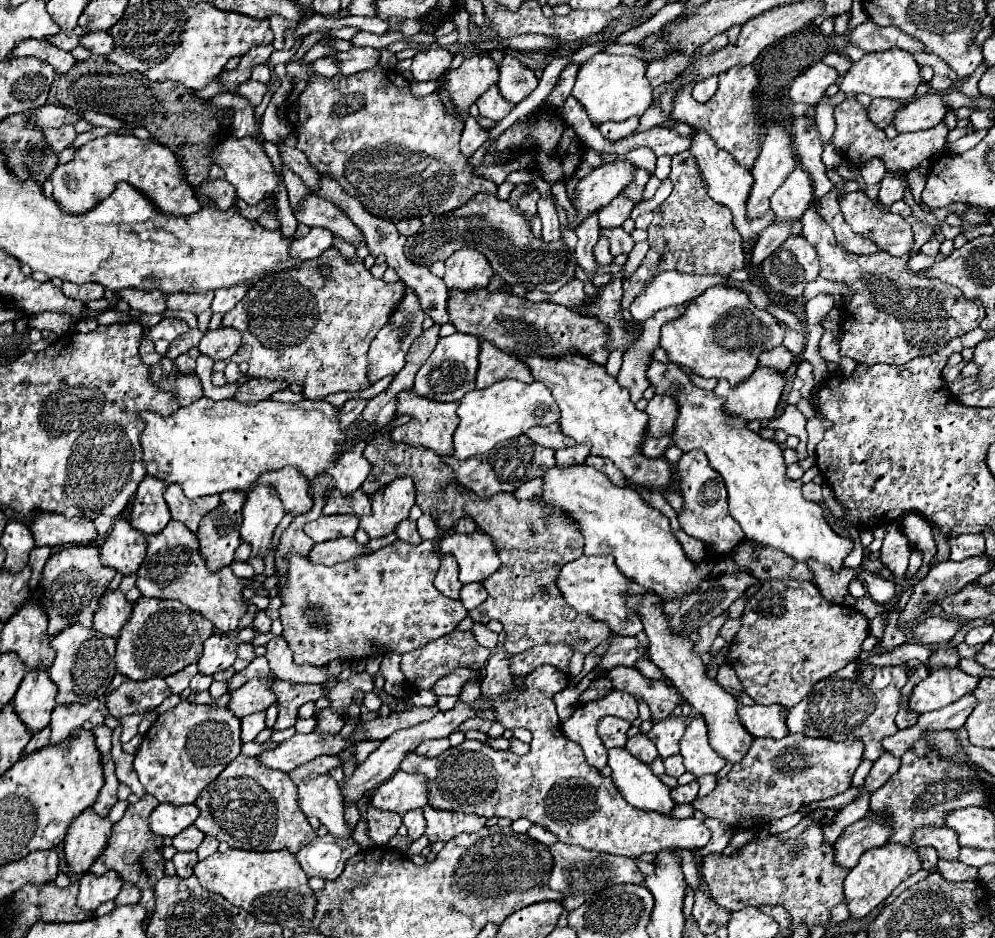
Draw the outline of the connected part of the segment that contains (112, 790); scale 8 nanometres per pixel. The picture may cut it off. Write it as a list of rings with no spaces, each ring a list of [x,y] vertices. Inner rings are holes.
[[[108,760],[106,766],[104,766],[104,780],[106,780],[106,782],[104,782],[104,786],[102,786],[100,794],[98,794],[98,800],[96,800],[96,804],[92,806],[98,816],[108,816],[110,808],[118,802],[118,798],[116,798],[116,788],[118,788],[120,782],[118,782],[118,778],[116,778],[116,774],[114,774],[114,762],[112,762],[112,760]]]

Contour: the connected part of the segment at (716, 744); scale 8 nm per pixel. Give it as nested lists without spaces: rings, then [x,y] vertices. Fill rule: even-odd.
[[[634,582],[630,586],[630,596],[632,598],[628,600],[628,606],[636,606],[636,610],[642,614],[644,632],[650,638],[650,648],[648,648],[650,660],[664,672],[664,676],[668,676],[674,682],[674,686],[690,702],[690,706],[698,714],[704,716],[714,752],[720,754],[722,758],[726,758],[730,764],[742,762],[744,754],[750,750],[750,746],[754,742],[754,736],[748,734],[748,730],[740,724],[740,720],[736,716],[736,710],[738,710],[736,698],[730,692],[726,692],[722,686],[718,686],[716,680],[706,678],[706,666],[702,664],[702,660],[696,654],[692,654],[692,642],[682,640],[670,632],[666,618],[664,618],[664,612],[662,612],[662,602],[660,602],[660,598],[656,598],[656,594],[648,594],[648,590],[644,590],[642,586],[636,586],[636,582]],[[640,594],[644,596],[642,602],[638,598]]]

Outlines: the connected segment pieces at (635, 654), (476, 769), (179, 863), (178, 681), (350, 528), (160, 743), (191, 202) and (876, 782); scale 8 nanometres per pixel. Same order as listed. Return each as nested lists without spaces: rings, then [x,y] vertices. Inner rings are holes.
[[[388,432],[376,434],[366,446],[364,456],[372,466],[368,480],[362,484],[362,490],[368,496],[376,494],[382,490],[382,486],[390,484],[396,478],[410,476],[416,486],[416,504],[424,514],[436,520],[440,532],[450,530],[462,516],[470,516],[482,532],[490,534],[494,542],[498,542],[502,568],[482,582],[488,590],[488,598],[478,608],[470,610],[468,616],[482,624],[492,618],[500,620],[506,632],[504,644],[510,654],[520,654],[522,650],[530,650],[536,644],[570,644],[576,652],[588,654],[598,644],[610,642],[598,664],[602,672],[594,678],[594,682],[606,676],[610,668],[634,666],[636,660],[648,656],[636,638],[612,634],[604,622],[596,622],[588,614],[574,612],[560,594],[556,580],[562,566],[584,554],[584,536],[576,520],[572,520],[568,514],[562,514],[556,508],[548,512],[550,506],[546,506],[540,496],[520,500],[512,492],[498,492],[490,498],[480,498],[472,490],[464,488],[456,480],[454,470],[432,450],[398,444],[390,438]]]
[[[544,664],[534,668],[526,680],[524,680],[524,694],[516,698],[516,702],[500,702],[500,706],[494,710],[498,722],[504,724],[504,728],[528,728],[532,732],[532,742],[530,742],[530,752],[526,756],[516,756],[514,752],[502,752],[486,746],[484,742],[478,740],[464,740],[456,748],[448,748],[436,758],[424,758],[418,754],[408,754],[404,758],[400,770],[410,772],[410,774],[422,774],[428,780],[428,806],[436,810],[452,810],[452,812],[464,812],[464,814],[478,814],[484,818],[500,816],[500,818],[528,818],[532,824],[538,824],[552,834],[556,834],[564,844],[574,844],[586,850],[596,850],[596,852],[606,852],[606,854],[618,854],[618,856],[628,856],[628,858],[638,858],[644,852],[656,854],[658,850],[666,848],[702,848],[710,840],[710,830],[696,820],[694,816],[676,820],[668,818],[658,812],[646,812],[630,806],[620,790],[612,786],[612,778],[604,778],[596,772],[596,768],[588,766],[584,762],[580,746],[576,746],[572,740],[564,738],[564,732],[560,730],[560,720],[552,702],[552,696],[566,688],[568,676],[560,672],[556,666]]]
[[[176,852],[176,856],[172,858],[176,872],[180,878],[188,878],[194,872],[194,866],[198,864],[198,856],[196,852]]]
[[[190,664],[190,666],[186,666],[184,670],[166,676],[166,682],[168,682],[168,686],[170,686],[170,690],[172,690],[174,694],[182,694],[182,692],[189,687],[190,680],[192,680],[197,673],[198,666],[196,666],[196,664]]]
[[[336,514],[336,516],[320,516],[314,522],[308,522],[304,526],[304,532],[314,540],[314,542],[326,542],[334,540],[340,536],[354,536],[358,530],[360,518],[352,514]]]
[[[182,700],[168,712],[158,714],[150,734],[144,734],[134,770],[144,790],[158,802],[190,804],[240,754],[240,746],[240,718],[230,710]]]
[[[106,134],[80,146],[68,164],[58,164],[52,172],[56,202],[60,202],[62,210],[74,214],[90,210],[96,202],[108,198],[120,180],[144,192],[144,196],[148,196],[164,214],[188,216],[200,210],[200,200],[196,198],[194,188],[184,180],[182,168],[172,150],[152,140],[144,142],[136,136]]]
[[[884,752],[872,766],[866,782],[864,782],[864,792],[876,792],[896,770],[900,768],[900,758]]]

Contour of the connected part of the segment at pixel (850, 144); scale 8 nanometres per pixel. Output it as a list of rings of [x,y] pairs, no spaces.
[[[844,100],[842,104],[836,106],[834,110],[834,118],[836,118],[836,132],[834,132],[834,138],[832,138],[832,144],[834,148],[842,154],[842,158],[848,162],[848,164],[864,164],[872,158],[880,158],[886,168],[890,172],[896,172],[896,170],[902,170],[902,172],[910,172],[912,168],[916,168],[922,160],[928,160],[932,158],[932,154],[940,148],[944,148],[946,144],[946,134],[948,134],[948,128],[946,124],[942,126],[936,126],[932,130],[920,130],[920,132],[906,132],[906,134],[898,134],[894,140],[886,138],[884,130],[880,130],[870,118],[868,118],[868,112],[866,108],[858,102],[858,100]]]

